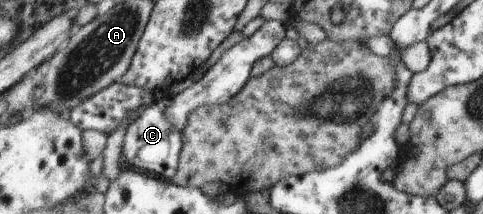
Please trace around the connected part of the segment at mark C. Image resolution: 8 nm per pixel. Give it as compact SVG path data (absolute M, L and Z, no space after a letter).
M277 20L266 21L265 25L256 34L246 37L236 46L230 47L228 52L225 52L220 57L220 60L204 75L204 78L199 80L195 85L192 85L186 92L170 96L166 94L158 97L154 103L146 108L136 120L132 120L130 126L128 126L123 150L124 165L172 181L180 168L183 136L189 122L189 116L198 107L204 105L223 105L230 102L251 79L254 64L260 59L270 57L274 50L276 50L276 47L286 38L286 32L288 32L288 26L284 22Z

